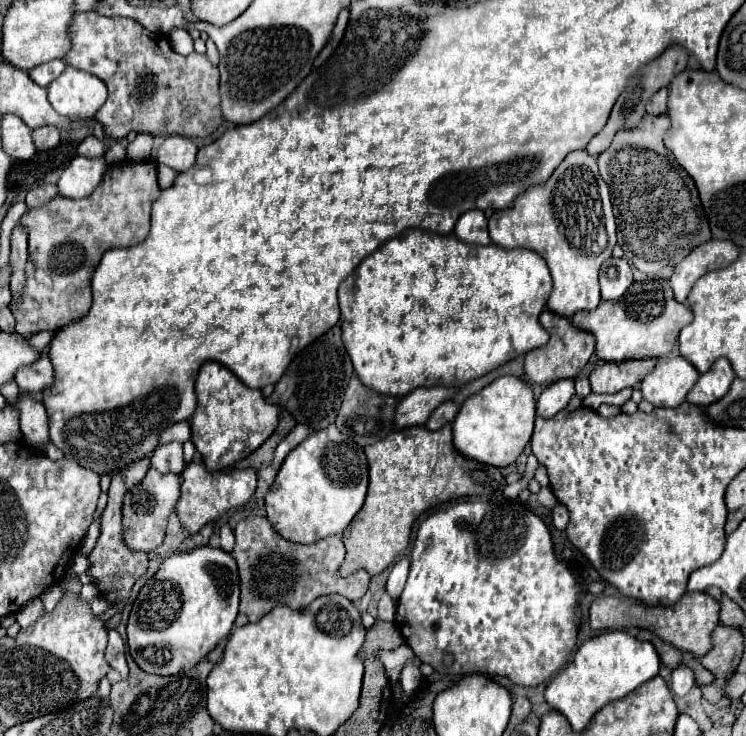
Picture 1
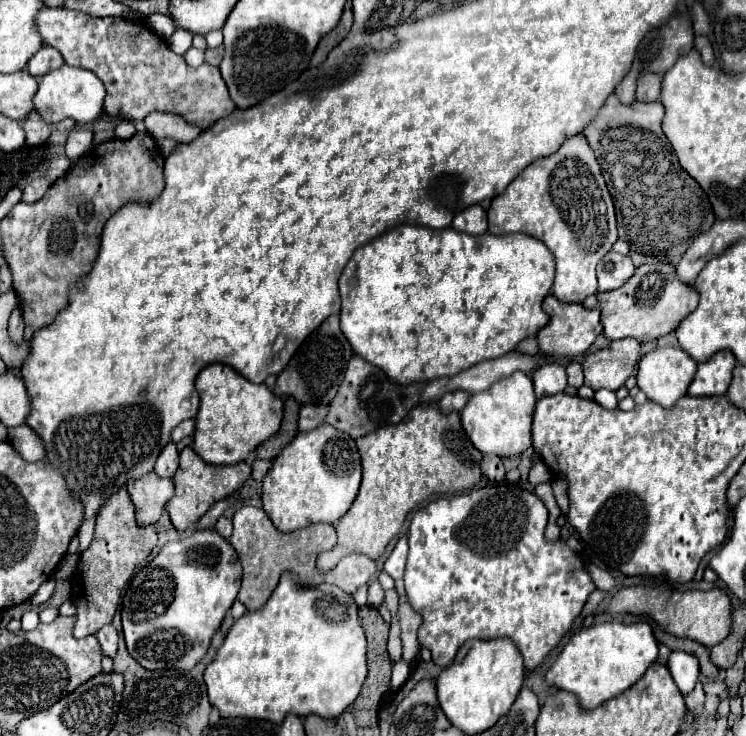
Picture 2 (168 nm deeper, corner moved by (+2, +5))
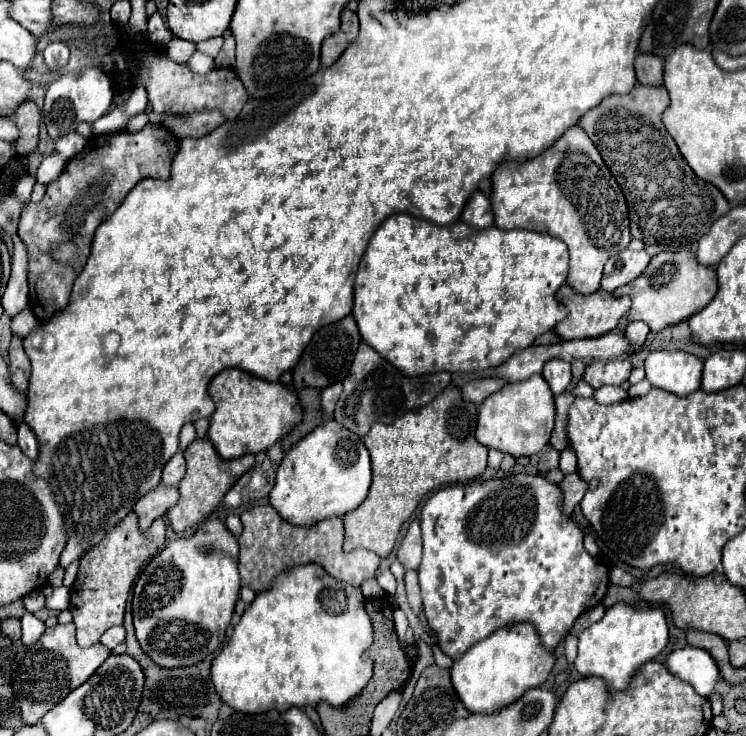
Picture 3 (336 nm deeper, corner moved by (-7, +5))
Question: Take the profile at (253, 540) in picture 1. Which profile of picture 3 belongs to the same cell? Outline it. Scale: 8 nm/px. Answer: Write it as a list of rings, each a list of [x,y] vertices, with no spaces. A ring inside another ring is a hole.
[[[256,504],[250,510],[242,512],[242,524],[244,532],[238,538],[240,544],[240,576],[242,584],[248,584],[254,592],[262,592],[268,588],[268,584],[286,568],[292,568],[296,564],[320,564],[330,576],[350,582],[354,586],[360,586],[366,578],[374,576],[380,566],[380,556],[376,556],[370,550],[358,548],[352,552],[342,550],[342,518],[326,518],[316,522],[314,526],[294,526],[280,518],[280,514],[270,504]],[[288,558],[288,566],[286,566]]]

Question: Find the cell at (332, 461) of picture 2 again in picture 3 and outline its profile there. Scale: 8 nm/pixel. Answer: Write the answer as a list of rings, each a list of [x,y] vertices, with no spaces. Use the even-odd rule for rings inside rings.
[[[326,420],[284,456],[276,470],[276,484],[270,490],[270,504],[284,520],[296,526],[312,526],[318,520],[344,516],[358,508],[368,496],[370,480],[370,456],[360,436],[334,420]]]

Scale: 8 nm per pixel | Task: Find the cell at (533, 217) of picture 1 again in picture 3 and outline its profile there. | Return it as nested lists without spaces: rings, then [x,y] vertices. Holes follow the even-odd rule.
[[[580,126],[568,128],[552,148],[546,148],[540,156],[534,156],[524,164],[498,164],[492,174],[490,204],[498,228],[546,232],[566,242],[570,250],[568,284],[578,294],[596,292],[606,260],[616,252],[622,252],[630,242],[624,194],[606,168],[600,152]]]

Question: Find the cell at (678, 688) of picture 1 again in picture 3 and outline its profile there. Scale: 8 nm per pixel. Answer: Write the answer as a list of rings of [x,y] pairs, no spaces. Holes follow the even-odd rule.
[[[684,646],[668,654],[666,668],[672,670],[672,676],[694,686],[700,696],[710,696],[720,680],[720,670],[716,668],[710,652],[694,646]]]

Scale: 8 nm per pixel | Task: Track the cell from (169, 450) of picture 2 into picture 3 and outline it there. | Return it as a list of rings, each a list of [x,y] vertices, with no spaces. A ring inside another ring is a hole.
[[[178,450],[170,462],[164,466],[162,470],[162,484],[164,486],[178,486],[178,482],[184,478],[184,472],[186,472],[186,460],[182,456],[182,450]]]

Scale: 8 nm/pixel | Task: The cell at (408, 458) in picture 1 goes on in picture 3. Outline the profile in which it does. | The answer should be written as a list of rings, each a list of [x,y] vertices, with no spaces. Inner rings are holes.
[[[448,386],[424,408],[406,412],[392,424],[382,422],[372,424],[370,432],[362,438],[372,458],[372,486],[366,500],[356,510],[344,514],[344,528],[346,528],[344,550],[350,552],[354,548],[368,548],[378,556],[386,558],[396,544],[402,524],[412,516],[412,512],[428,492],[432,492],[436,486],[448,486],[452,482],[470,482],[476,476],[480,476],[486,470],[488,448],[474,438],[476,420],[478,420],[476,404],[466,402],[462,398],[460,388]]]

